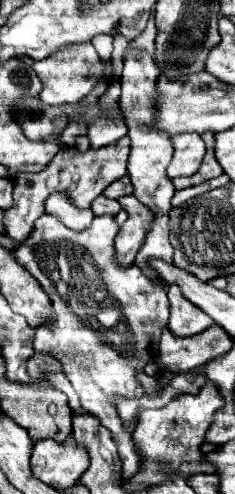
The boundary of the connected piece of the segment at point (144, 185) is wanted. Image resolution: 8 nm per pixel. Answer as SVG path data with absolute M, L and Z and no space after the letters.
M130 46L128 48L128 56L124 60L124 68L122 68L122 96L120 96L120 106L124 108L126 114L126 124L128 124L128 136L132 140L132 150L130 150L130 158L128 158L128 176L132 180L134 186L134 196L140 198L140 202L144 202L148 208L154 210L156 220L152 224L152 230L148 232L148 238L144 242L144 246L140 248L138 256L136 256L136 266L140 266L144 270L144 274L148 278L154 278L154 272L148 268L148 260L150 258L160 258L166 262L172 262L172 246L168 242L168 212L170 212L170 200L176 192L172 180L166 176L166 166L172 158L172 144L170 144L170 136L162 134L162 132L154 132L148 130L148 126L152 124L152 120L156 120L156 112L152 110L154 106L154 98L156 98L156 80L158 80L158 68L154 64L154 58L144 50L144 48L136 48Z

